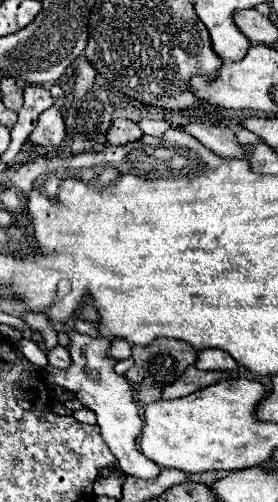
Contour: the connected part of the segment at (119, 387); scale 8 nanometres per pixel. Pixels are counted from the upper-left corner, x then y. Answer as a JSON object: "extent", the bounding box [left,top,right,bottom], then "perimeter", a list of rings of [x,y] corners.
{"extent":[43,328,159,480],"perimeter":[[[65,328],[69,338],[71,338],[71,368],[67,370],[57,370],[57,368],[43,368],[43,376],[47,382],[55,382],[59,386],[65,386],[73,392],[77,392],[77,398],[81,400],[83,406],[91,408],[97,414],[97,424],[101,428],[101,436],[105,444],[111,448],[115,458],[119,460],[119,468],[133,478],[141,480],[153,480],[159,476],[159,468],[153,460],[147,460],[137,450],[137,436],[141,432],[141,416],[137,406],[133,404],[131,396],[131,386],[127,384],[125,376],[119,376],[113,372],[113,360],[105,358],[105,352],[109,348],[109,338],[91,338],[91,336],[81,336],[73,332],[71,328]]]}

